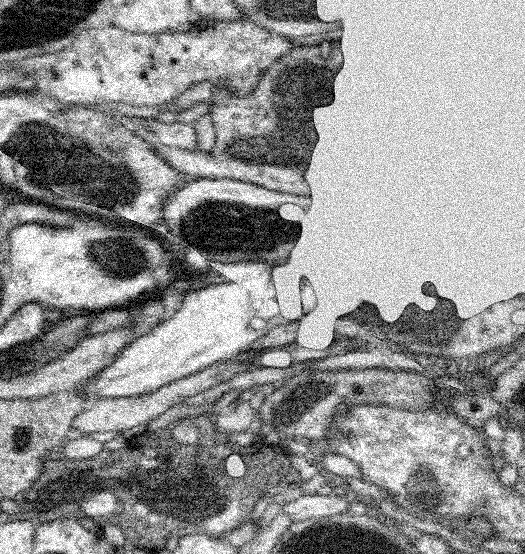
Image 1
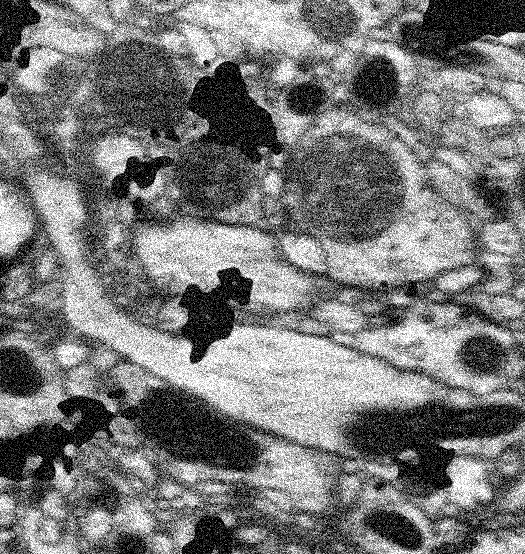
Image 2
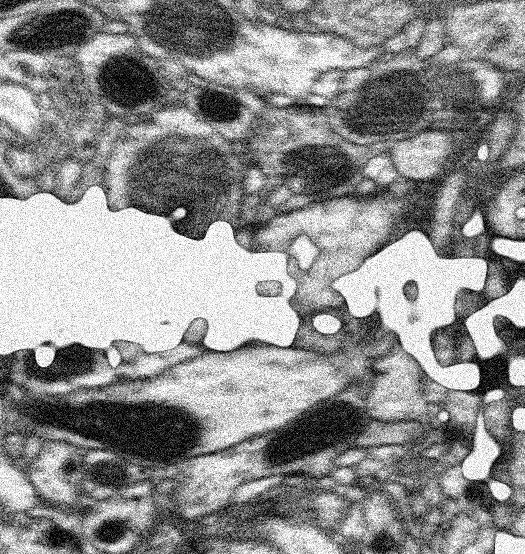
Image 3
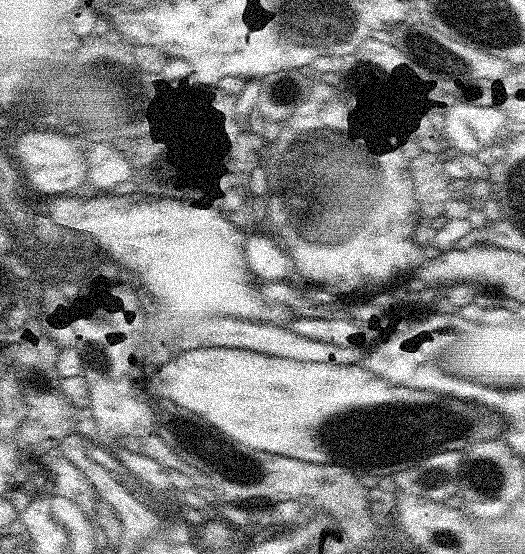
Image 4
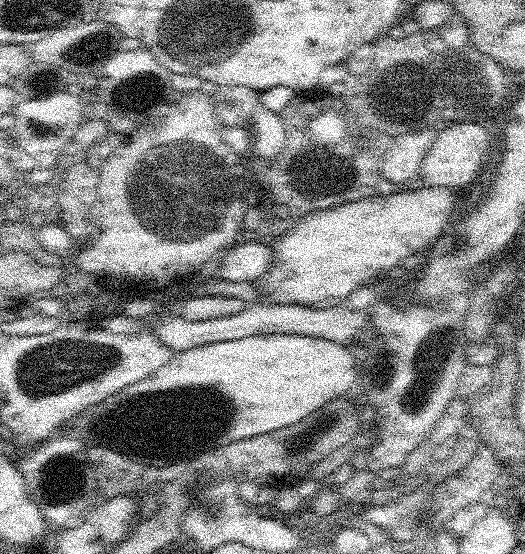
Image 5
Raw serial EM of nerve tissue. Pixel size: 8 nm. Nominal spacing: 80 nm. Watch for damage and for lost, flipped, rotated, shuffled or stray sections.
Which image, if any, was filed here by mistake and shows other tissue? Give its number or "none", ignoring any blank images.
1

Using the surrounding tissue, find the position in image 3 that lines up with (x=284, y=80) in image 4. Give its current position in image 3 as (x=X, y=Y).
(x=221, y=96)

